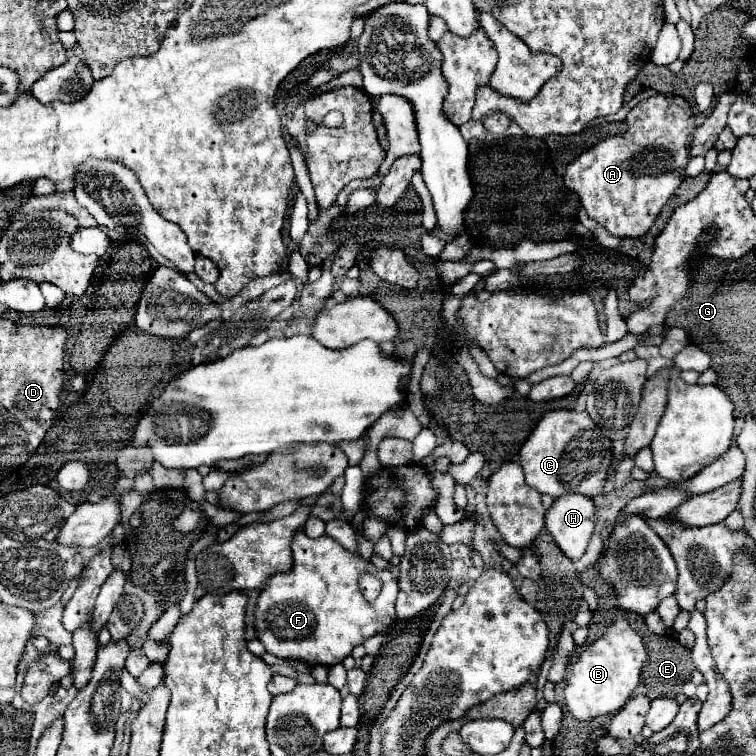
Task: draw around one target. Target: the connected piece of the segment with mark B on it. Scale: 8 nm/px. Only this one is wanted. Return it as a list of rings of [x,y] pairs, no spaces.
[[[609,626],[605,638],[589,644],[579,660],[570,665],[564,688],[567,709],[577,720],[591,720],[601,714],[615,714],[625,706],[639,684],[641,668],[647,660],[647,650],[641,636],[627,626]]]

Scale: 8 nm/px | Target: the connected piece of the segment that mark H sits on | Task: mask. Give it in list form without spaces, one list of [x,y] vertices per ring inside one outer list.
[[[565,494],[555,498],[545,514],[545,526],[567,558],[579,560],[597,526],[597,512],[591,498]]]

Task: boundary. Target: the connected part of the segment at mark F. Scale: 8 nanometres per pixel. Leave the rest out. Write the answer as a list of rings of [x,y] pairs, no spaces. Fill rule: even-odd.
[[[299,530],[291,542],[291,550],[293,550],[293,568],[283,574],[269,576],[269,584],[265,584],[259,590],[259,598],[255,606],[255,632],[269,654],[279,658],[297,658],[313,666],[317,664],[333,666],[333,664],[341,664],[347,656],[351,656],[351,650],[355,646],[363,644],[375,634],[385,632],[393,624],[395,598],[399,586],[391,570],[375,568],[369,560],[361,558],[361,554],[345,550],[339,542],[335,542],[327,534],[319,538],[309,538],[303,530]],[[363,572],[369,572],[383,582],[381,594],[373,602],[367,602],[359,590],[357,580]]]

